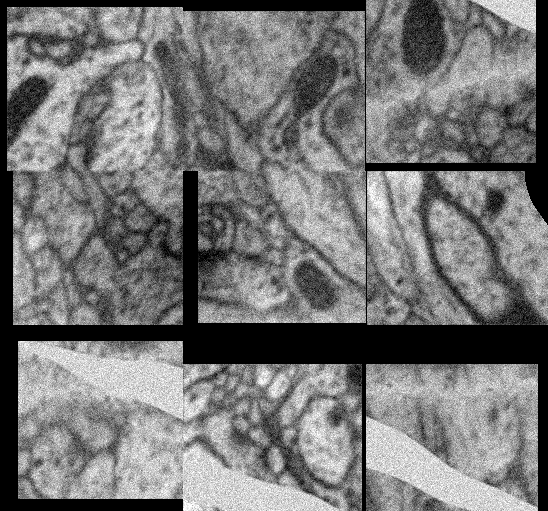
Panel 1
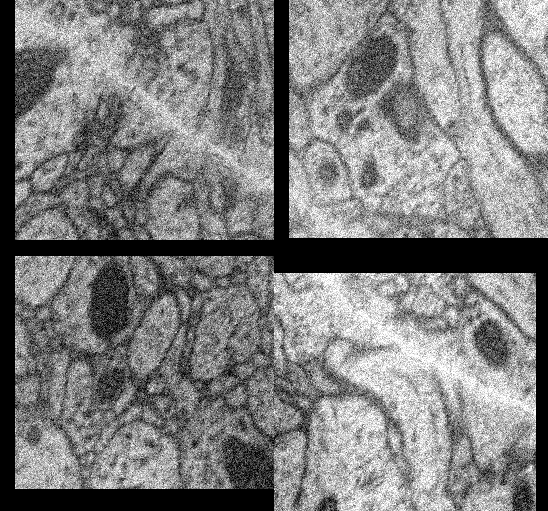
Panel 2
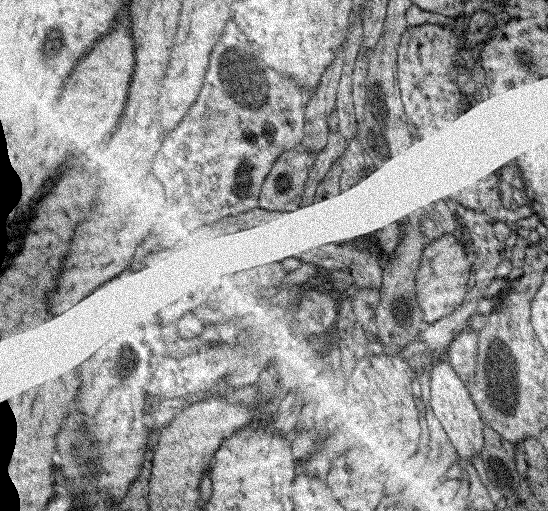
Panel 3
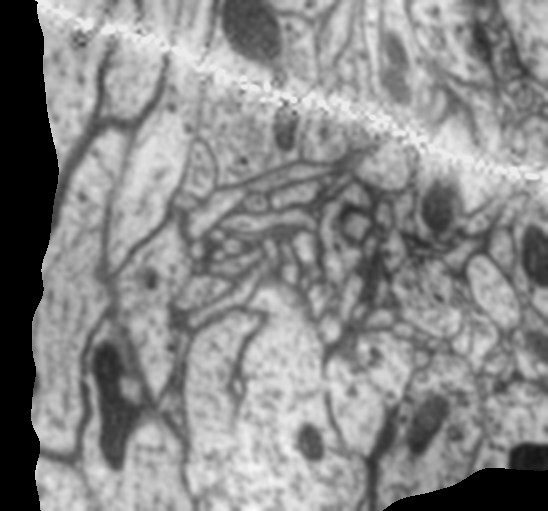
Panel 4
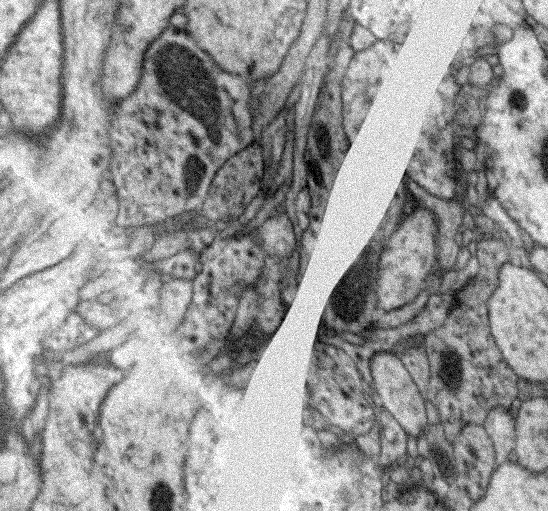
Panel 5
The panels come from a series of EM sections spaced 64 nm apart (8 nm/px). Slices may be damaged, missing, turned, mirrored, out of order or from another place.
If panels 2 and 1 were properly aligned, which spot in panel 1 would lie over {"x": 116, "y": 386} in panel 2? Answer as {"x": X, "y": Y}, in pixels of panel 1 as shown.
{"x": 410, "y": 114}

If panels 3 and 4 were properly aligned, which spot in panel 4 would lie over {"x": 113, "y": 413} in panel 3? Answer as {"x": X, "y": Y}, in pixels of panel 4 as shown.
{"x": 135, "y": 331}

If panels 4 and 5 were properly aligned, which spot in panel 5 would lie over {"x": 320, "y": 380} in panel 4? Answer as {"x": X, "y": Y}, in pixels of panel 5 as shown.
{"x": 176, "y": 444}

